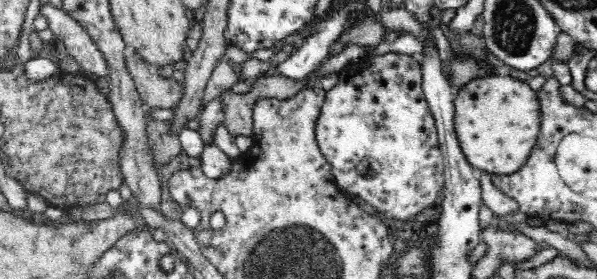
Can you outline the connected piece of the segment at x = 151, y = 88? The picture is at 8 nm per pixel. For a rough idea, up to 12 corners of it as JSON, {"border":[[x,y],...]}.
{"border":[[129,46],[127,68],[146,107],[173,109],[184,81],[159,74]]}

